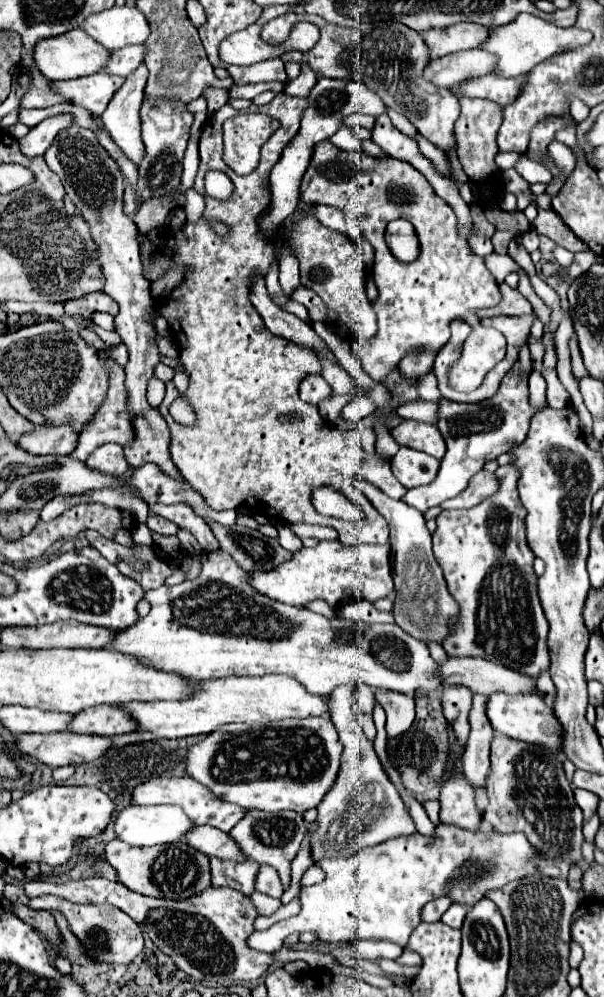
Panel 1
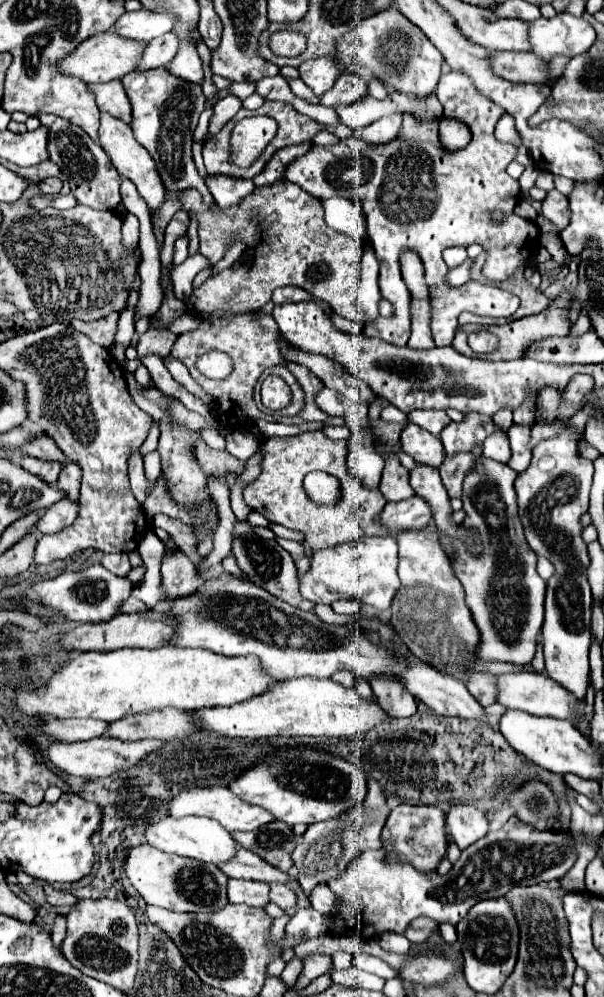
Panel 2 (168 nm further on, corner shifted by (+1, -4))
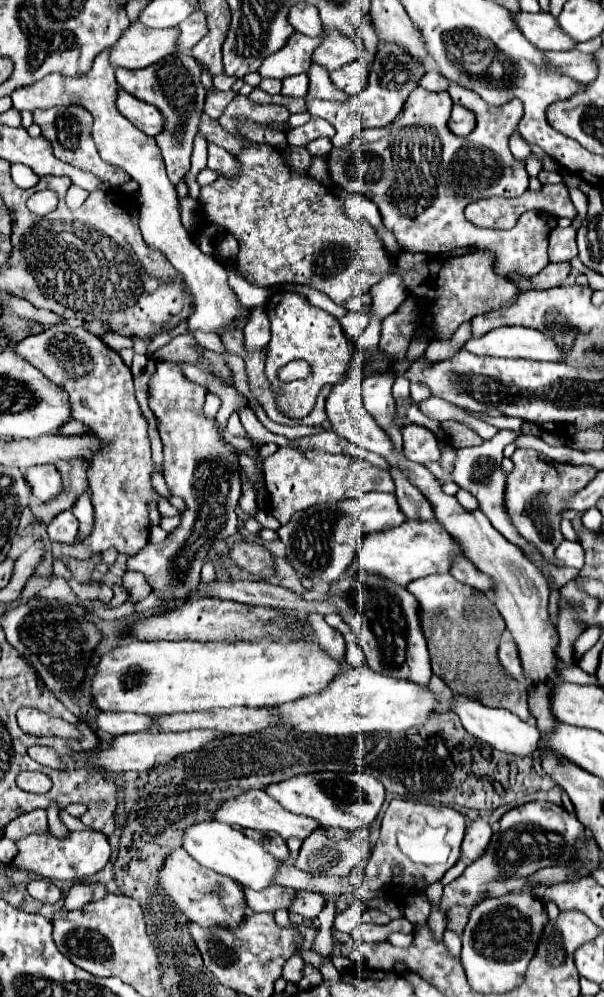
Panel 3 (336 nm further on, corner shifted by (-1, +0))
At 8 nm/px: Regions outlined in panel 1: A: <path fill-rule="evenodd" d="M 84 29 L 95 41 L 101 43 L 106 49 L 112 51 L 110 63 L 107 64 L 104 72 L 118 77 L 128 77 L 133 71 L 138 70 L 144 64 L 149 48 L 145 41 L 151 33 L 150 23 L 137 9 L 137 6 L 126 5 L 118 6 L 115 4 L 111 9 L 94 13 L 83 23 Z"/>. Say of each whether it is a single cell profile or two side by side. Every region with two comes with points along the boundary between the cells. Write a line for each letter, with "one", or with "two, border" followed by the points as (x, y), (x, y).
A: two, border (144, 44), (127, 44), (112, 51)

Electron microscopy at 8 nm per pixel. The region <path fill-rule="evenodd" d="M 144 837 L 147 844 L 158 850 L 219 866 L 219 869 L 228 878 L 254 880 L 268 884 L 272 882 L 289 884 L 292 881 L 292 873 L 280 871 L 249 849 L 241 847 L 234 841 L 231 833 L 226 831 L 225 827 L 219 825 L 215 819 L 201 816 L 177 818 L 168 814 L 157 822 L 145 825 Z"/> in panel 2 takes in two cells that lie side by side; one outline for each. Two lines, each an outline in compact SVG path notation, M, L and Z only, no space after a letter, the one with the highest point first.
M169 814L157 822L145 825L144 837L147 844L166 853L196 859L198 862L219 866L229 862L237 850L238 844L225 827L219 825L215 819L201 816L171 817Z
M239 844L233 858L230 858L229 862L221 863L219 869L228 878L254 880L268 884L272 882L289 884L292 881L292 873L280 871L270 862L266 862Z

